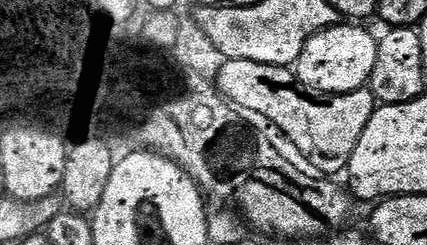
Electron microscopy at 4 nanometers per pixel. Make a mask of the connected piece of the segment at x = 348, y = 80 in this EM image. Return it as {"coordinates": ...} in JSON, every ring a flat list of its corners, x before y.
{"coordinates":[[341,23,322,29,302,47,294,72,299,81,316,93,349,93,371,82,374,59,378,59,377,38,371,37,360,23]]}

